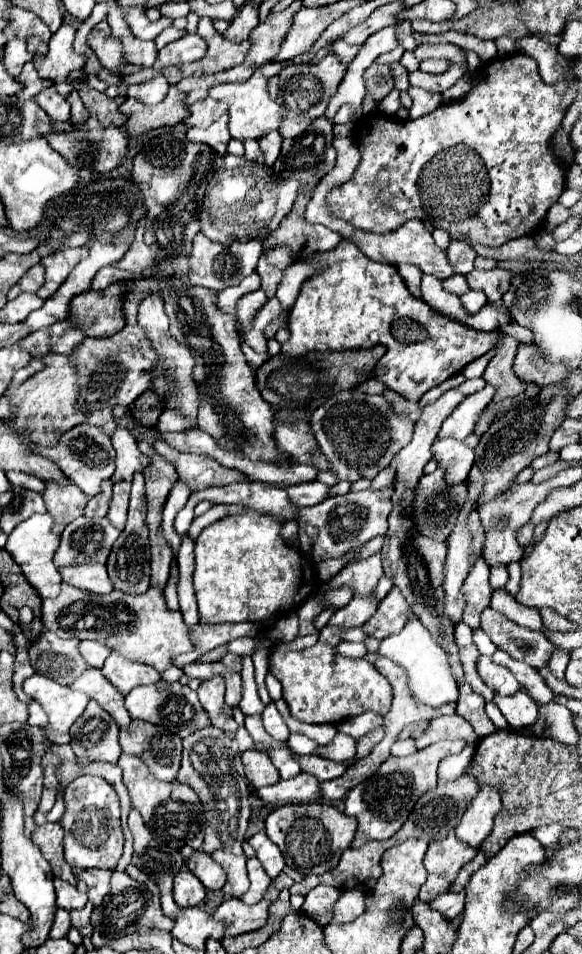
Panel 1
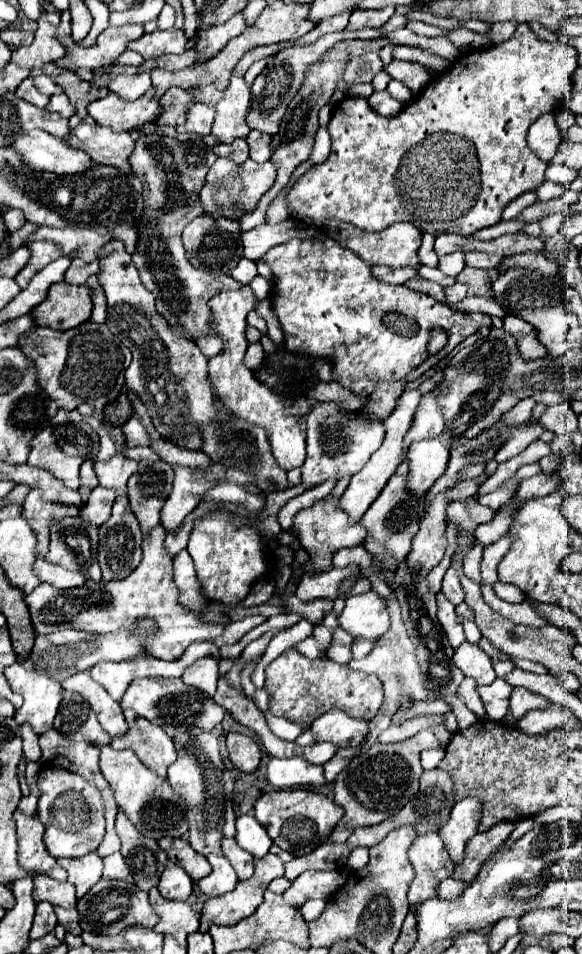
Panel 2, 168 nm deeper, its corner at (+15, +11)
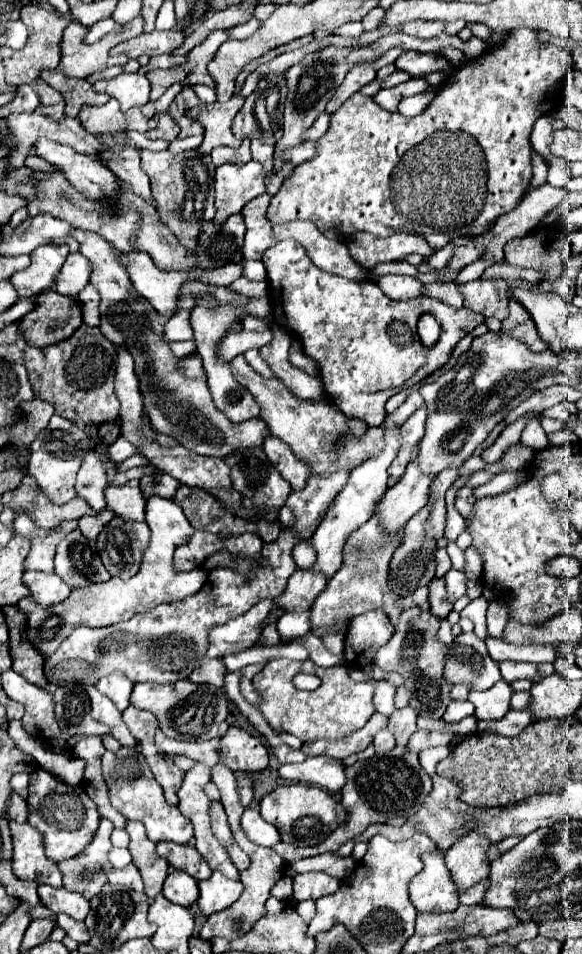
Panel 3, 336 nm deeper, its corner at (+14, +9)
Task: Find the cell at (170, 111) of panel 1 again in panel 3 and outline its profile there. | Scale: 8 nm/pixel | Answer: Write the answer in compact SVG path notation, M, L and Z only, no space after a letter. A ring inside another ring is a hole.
M109 99L101 107L89 107L89 105L85 105L79 111L77 119L81 121L83 129L87 133L93 133L93 135L127 131L127 129L145 133L145 131L151 129L151 119L145 119L139 107L133 107L127 113L121 113L121 109L119 109L119 105L117 105L115 99Z

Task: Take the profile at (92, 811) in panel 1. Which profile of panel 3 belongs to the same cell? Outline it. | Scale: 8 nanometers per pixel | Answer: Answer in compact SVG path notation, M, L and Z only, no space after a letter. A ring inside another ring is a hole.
M43 769L31 773L27 805L29 805L29 823L41 831L45 855L55 863L81 853L81 849L89 845L93 833L97 831L99 813L89 795L85 793L85 789L81 785L71 787Z

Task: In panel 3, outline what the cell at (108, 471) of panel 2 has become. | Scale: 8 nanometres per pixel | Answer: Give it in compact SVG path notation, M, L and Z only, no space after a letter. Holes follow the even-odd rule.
M129 481L129 485L117 487L107 485L105 489L107 509L125 521L145 521L145 497L141 493L139 481Z

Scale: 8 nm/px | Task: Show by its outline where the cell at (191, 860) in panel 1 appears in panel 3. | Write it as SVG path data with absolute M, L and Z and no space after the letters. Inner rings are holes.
M163 841L163 843L157 843L157 853L163 859L167 859L173 869L185 871L191 877L195 877L197 881L211 877L211 867L199 855L199 851L191 845L177 845L177 843Z

